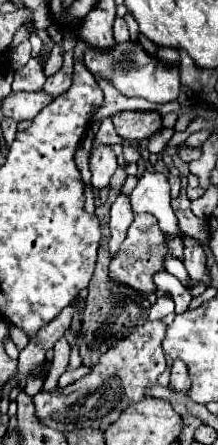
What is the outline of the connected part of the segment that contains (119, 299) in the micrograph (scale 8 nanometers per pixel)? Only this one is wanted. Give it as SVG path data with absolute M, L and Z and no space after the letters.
M128 163L120 165L114 173L114 179L110 181L110 193L108 193L108 203L98 207L96 209L96 217L100 219L100 225L102 225L102 243L100 243L100 249L98 249L98 261L96 261L96 271L92 275L92 281L88 285L88 297L86 297L86 307L82 311L82 329L76 337L76 345L78 345L78 351L80 351L80 357L82 357L82 365L84 367L94 367L94 363L100 361L100 357L112 349L118 341L126 339L126 335L130 335L136 327L140 327L142 323L146 323L148 319L148 313L150 313L150 301L146 295L142 295L140 291L134 291L132 287L124 285L124 283L118 283L114 279L110 279L110 271L108 271L108 265L112 261L112 255L108 251L108 207L112 205L112 201L120 195L122 191L122 185L126 181L126 167Z

